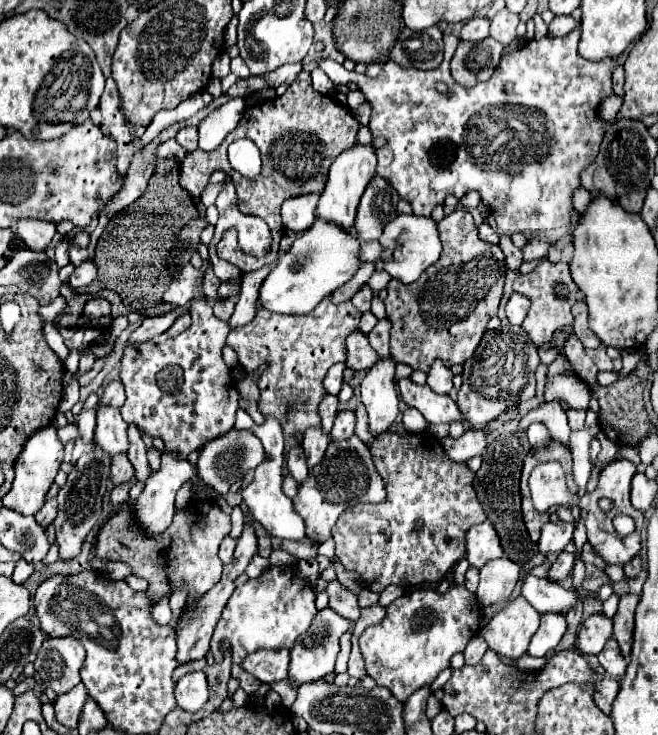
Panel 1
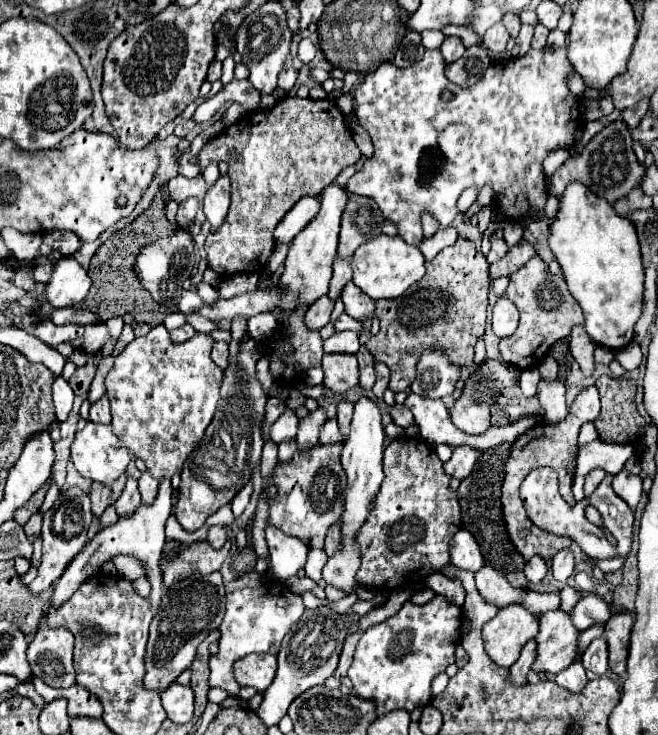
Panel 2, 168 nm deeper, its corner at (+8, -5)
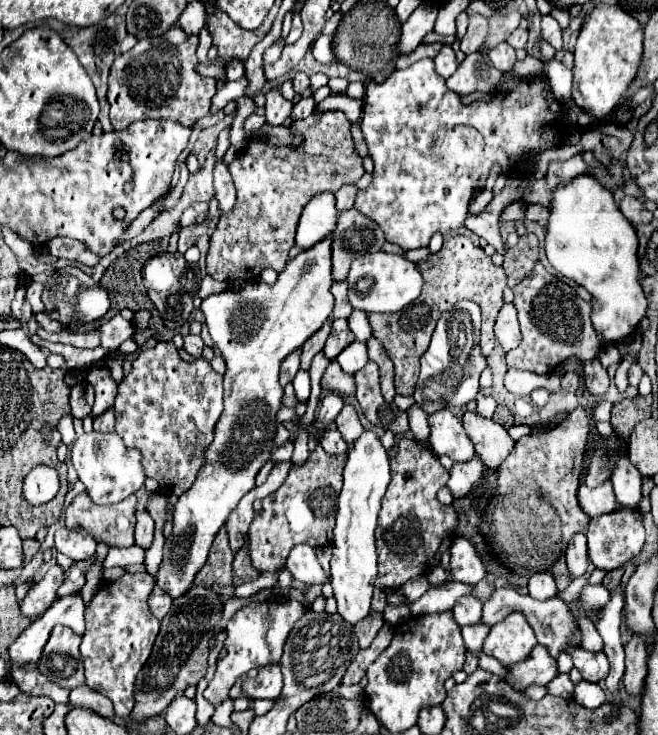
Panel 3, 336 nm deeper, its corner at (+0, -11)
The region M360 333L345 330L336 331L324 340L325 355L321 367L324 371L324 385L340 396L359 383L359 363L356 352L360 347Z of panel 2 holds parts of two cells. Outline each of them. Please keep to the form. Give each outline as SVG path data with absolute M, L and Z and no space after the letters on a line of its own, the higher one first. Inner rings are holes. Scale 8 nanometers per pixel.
M351 330L336 331L334 335L324 340L323 348L325 354L356 354L361 344L359 334Z
M331 353L322 358L324 385L340 396L359 383L359 363L356 354Z

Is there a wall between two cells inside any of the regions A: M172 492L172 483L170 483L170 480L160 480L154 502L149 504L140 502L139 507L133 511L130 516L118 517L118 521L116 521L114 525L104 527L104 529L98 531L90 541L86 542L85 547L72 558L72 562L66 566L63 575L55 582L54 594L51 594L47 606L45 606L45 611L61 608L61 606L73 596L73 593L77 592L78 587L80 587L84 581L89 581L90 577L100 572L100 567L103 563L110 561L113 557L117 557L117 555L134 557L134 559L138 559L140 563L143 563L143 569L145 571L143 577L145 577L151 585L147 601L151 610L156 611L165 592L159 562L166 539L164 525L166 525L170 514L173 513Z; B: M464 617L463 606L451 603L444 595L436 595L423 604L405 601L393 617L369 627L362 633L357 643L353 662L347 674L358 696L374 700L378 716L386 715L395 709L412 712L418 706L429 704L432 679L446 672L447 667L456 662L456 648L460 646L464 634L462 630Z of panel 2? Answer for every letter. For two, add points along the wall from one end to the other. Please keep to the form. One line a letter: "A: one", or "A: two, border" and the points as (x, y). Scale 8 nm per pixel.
A: one
B: one

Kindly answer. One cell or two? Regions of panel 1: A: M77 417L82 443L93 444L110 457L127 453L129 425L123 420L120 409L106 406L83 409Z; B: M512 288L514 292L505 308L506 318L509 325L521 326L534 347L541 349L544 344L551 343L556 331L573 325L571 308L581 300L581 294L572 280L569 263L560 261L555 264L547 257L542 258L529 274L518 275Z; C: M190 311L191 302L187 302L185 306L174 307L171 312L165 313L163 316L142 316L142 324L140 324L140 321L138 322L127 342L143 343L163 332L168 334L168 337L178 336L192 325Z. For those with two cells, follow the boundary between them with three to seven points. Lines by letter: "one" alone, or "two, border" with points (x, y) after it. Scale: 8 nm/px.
A: two, border (97, 409), (92, 437), (93, 443)
B: two, border (514, 292), (521, 293), (530, 303), (521, 325)
C: two, border (188, 313), (180, 315), (166, 332)

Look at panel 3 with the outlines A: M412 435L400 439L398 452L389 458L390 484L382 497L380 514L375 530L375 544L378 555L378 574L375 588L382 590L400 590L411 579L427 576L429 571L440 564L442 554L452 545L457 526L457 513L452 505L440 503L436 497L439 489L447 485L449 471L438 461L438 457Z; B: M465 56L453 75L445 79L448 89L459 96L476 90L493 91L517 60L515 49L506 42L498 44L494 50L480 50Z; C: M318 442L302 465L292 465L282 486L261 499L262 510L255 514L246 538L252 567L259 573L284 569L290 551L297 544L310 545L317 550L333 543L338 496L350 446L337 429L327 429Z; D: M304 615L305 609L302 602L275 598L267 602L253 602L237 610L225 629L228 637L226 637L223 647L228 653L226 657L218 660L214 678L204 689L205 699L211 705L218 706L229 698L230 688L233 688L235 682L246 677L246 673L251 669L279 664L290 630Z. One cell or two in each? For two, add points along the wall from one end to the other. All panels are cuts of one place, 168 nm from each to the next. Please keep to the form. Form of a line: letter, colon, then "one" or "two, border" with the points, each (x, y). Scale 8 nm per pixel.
A: one
B: two, border (487, 50), (489, 60), (502, 74)
C: two, border (319, 443), (329, 454), (346, 453)
D: one

